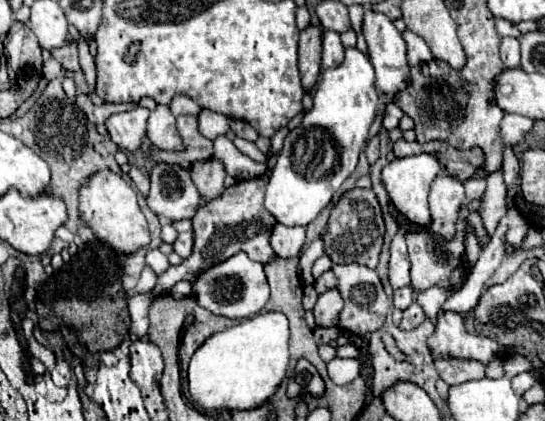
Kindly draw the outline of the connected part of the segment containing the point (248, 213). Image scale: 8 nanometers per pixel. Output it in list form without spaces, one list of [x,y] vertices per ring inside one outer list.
[[[253,177],[245,181],[237,181],[235,185],[227,187],[225,193],[203,207],[193,217],[193,233],[195,233],[195,247],[189,259],[181,265],[169,267],[163,275],[159,275],[157,285],[153,287],[153,295],[167,295],[177,281],[193,281],[197,271],[209,269],[213,263],[221,263],[235,255],[237,251],[245,251],[251,259],[259,263],[267,263],[273,259],[273,249],[269,247],[269,231],[273,229],[273,215],[263,207],[267,181],[263,177]]]

